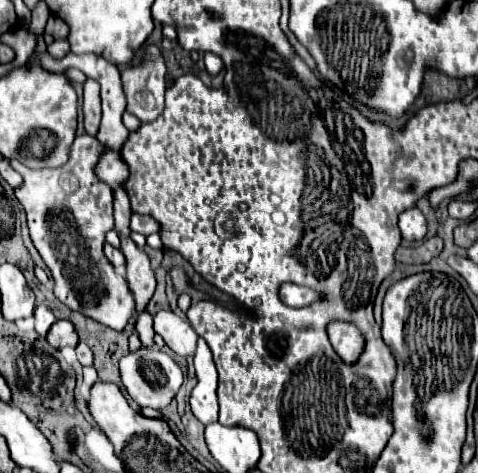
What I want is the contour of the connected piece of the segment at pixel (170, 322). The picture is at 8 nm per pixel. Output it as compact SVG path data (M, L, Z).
M158 311L154 315L154 333L162 335L166 345L174 353L178 353L182 357L194 355L198 335L190 327L190 323L180 319L174 311Z

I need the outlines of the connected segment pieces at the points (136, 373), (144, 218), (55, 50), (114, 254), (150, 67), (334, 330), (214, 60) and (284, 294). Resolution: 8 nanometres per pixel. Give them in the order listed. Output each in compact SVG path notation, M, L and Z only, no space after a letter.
M142 347L134 353L128 353L126 357L120 359L120 375L122 375L122 385L126 387L128 395L140 405L140 407L152 407L162 411L164 407L170 405L172 397L182 385L182 369L176 365L176 361L166 355L164 351L152 347Z
M132 215L132 231L136 231L136 233L142 233L142 235L150 235L150 233L156 233L158 229L160 229L160 225L152 219L152 217L148 217L148 215Z
M56 39L52 45L48 45L48 53L50 53L52 57L56 57L56 59L64 57L68 51L70 51L70 45L68 45L66 39Z
M106 243L106 245L104 245L104 255L108 257L108 261L114 265L114 269L116 269L118 273L124 273L126 257L124 257L124 253L122 253L120 249L116 249L116 247L112 247L110 243Z
M148 47L144 63L120 71L126 95L126 111L150 123L164 109L164 59L158 47Z
M344 321L330 323L328 337L330 337L330 343L336 349L336 353L342 357L342 361L354 363L360 357L364 339L352 323L344 323Z
M206 53L206 55L203 56L203 61L204 65L206 65L206 71L208 71L212 77L216 77L224 67L223 61L220 61L220 57L214 55L214 53Z
M284 283L284 285L280 285L280 299L288 307L304 307L304 305L320 299L320 295L312 289L308 289L308 287L300 287L300 285L294 285L294 283Z

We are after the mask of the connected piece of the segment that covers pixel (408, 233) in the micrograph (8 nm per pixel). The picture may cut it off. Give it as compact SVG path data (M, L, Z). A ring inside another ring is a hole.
M416 206L400 213L398 217L398 229L405 241L422 240L427 233L427 222Z

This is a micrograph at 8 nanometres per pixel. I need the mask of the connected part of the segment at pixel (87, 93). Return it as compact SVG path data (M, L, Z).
M94 79L84 81L84 103L82 103L82 113L84 113L84 129L88 135L98 133L102 110L100 85Z

